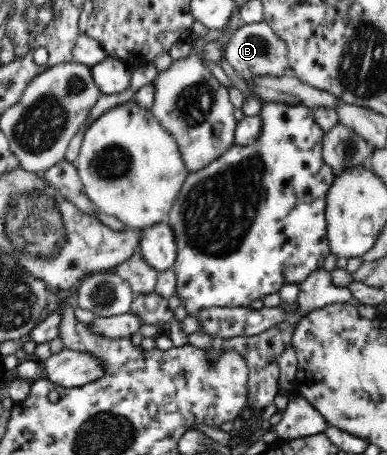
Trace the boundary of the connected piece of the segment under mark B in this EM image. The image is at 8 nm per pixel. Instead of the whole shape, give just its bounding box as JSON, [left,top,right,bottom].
[223,23,290,83]

